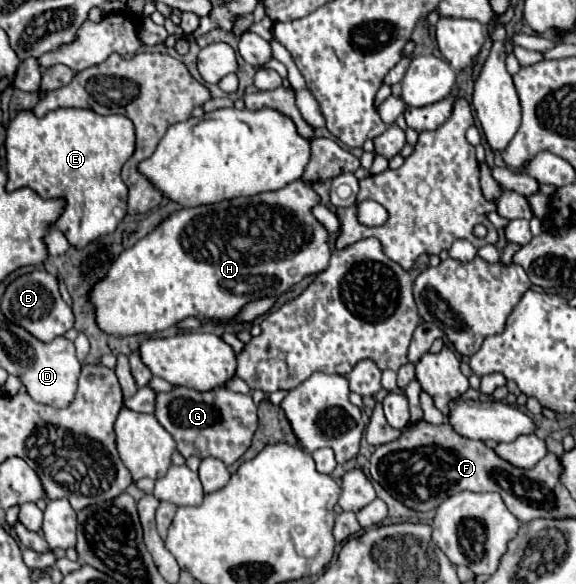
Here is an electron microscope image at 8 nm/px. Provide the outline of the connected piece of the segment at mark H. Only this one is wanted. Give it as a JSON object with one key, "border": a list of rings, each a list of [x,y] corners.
{"border":[[[295,180],[275,192],[177,210],[147,238],[123,250],[107,276],[89,290],[87,300],[95,306],[97,326],[111,336],[153,334],[189,316],[199,320],[233,318],[251,300],[285,294],[307,274],[319,274],[329,264],[329,232],[311,216],[315,204],[319,204],[319,196],[313,188]]]}

